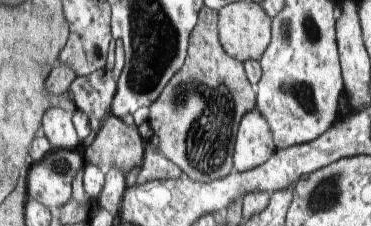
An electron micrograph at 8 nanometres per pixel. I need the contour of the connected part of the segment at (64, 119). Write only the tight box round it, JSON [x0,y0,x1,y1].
[41,108,82,150]

